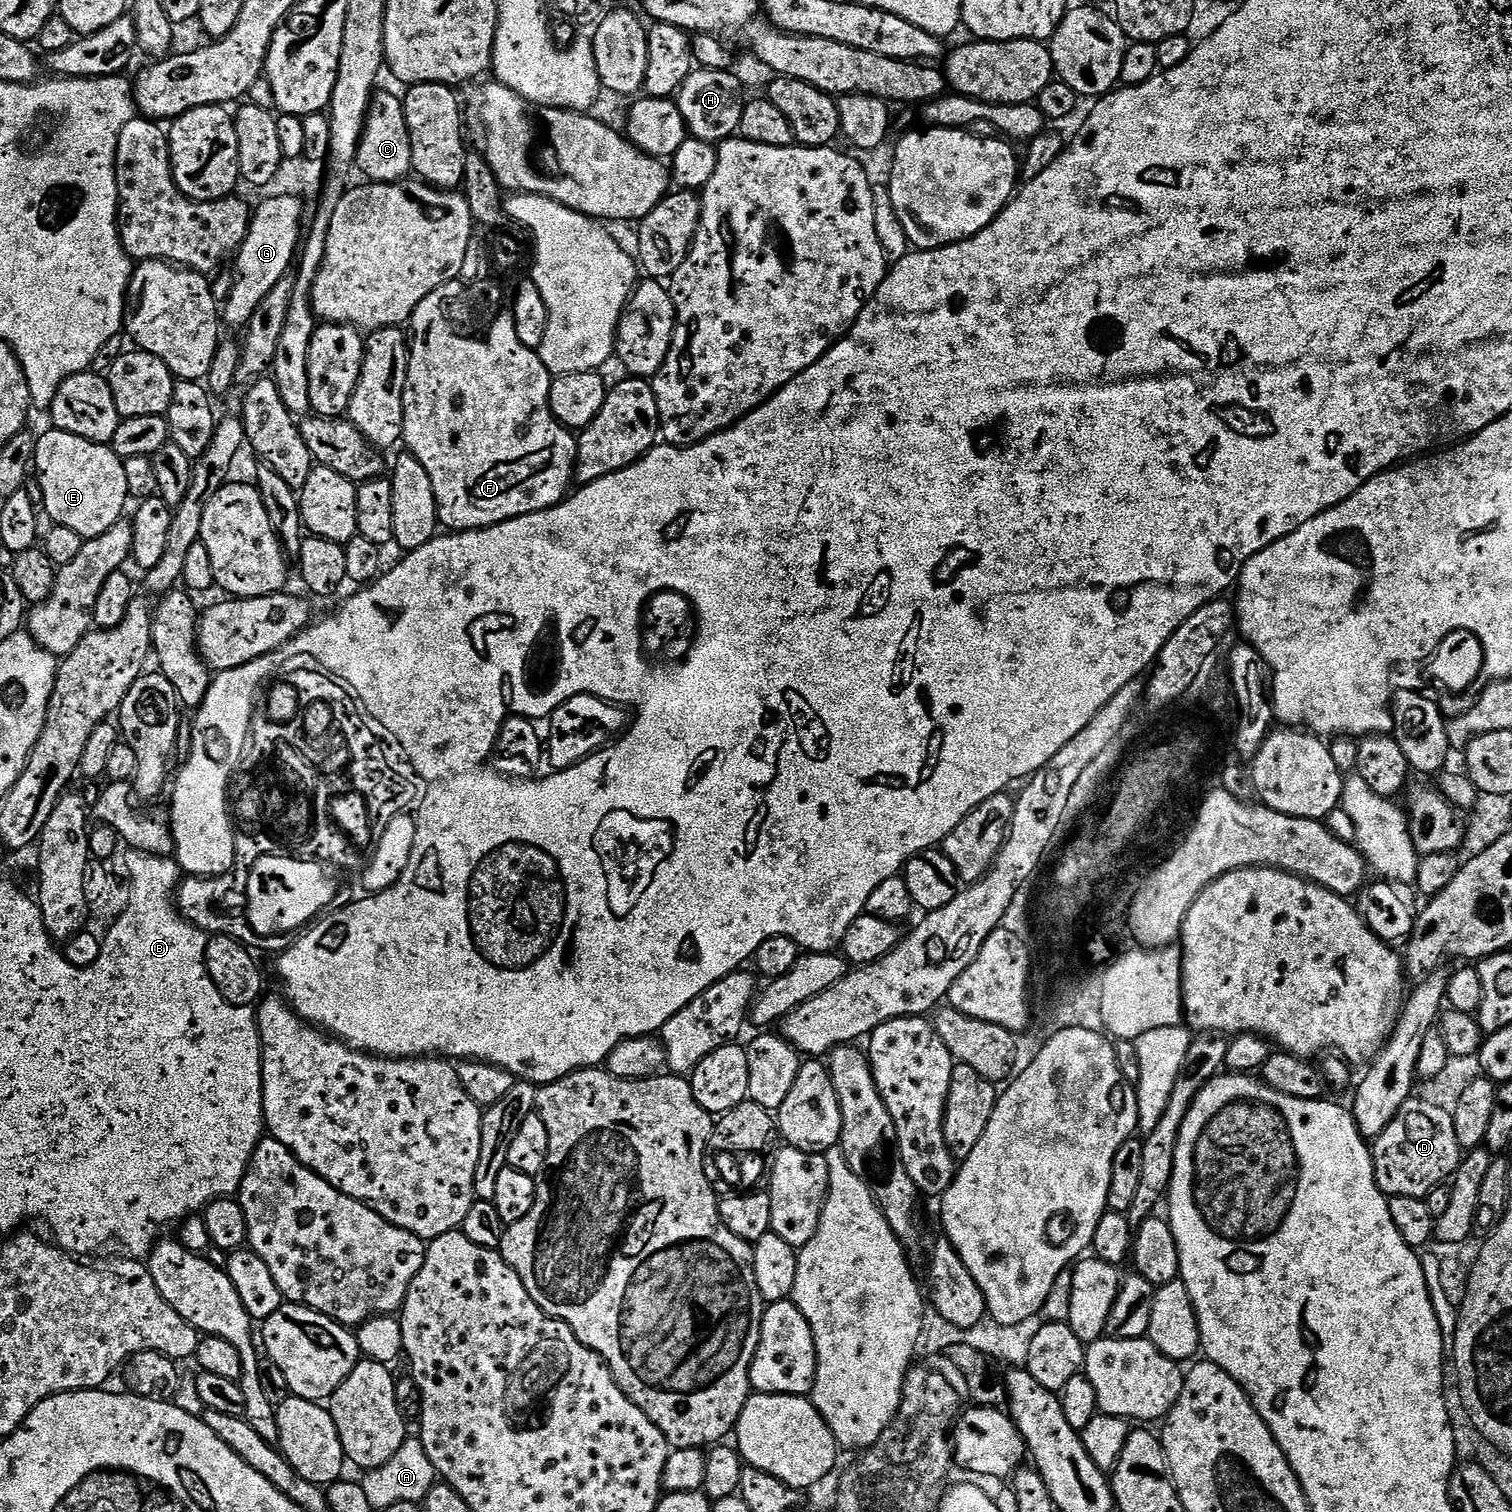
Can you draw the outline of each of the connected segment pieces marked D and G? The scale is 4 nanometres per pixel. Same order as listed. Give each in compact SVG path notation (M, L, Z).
M1419 1098L1410 1099L1404 1103L1402 1110L1394 1118L1394 1122L1390 1122L1390 1126L1386 1126L1386 1130L1382 1130L1382 1134L1376 1137L1374 1143L1371 1145L1371 1149L1376 1181L1385 1196L1389 1198L1393 1196L1409 1196L1410 1198L1416 1199L1427 1197L1430 1190L1434 1190L1439 1184L1451 1181L1455 1177L1456 1169L1460 1167L1460 1161L1462 1159L1462 1149L1458 1142L1458 1134L1454 1134L1454 1122L1452 1121L1451 1111L1447 1107L1444 1109L1442 1105L1435 1104L1432 1100L1419 1100Z
M282 197L272 199L261 199L258 208L251 213L246 238L240 245L236 254L236 266L232 268L234 276L233 288L229 298L222 304L221 317L223 323L228 327L243 329L252 320L254 310L258 308L262 300L274 290L278 282L284 280L295 263L300 243L302 240L302 226L300 230L300 218L302 216L303 201L297 197Z

